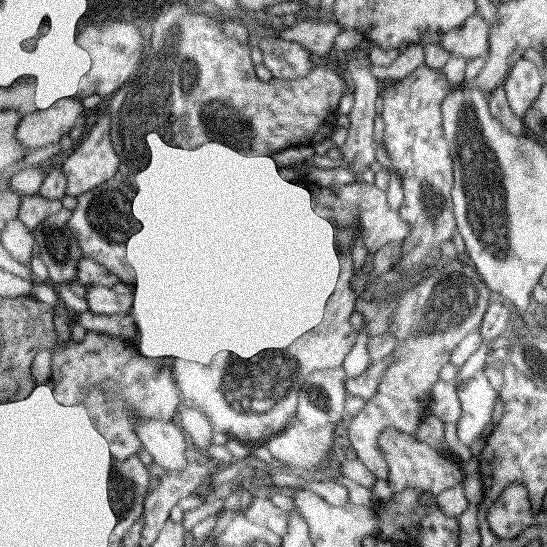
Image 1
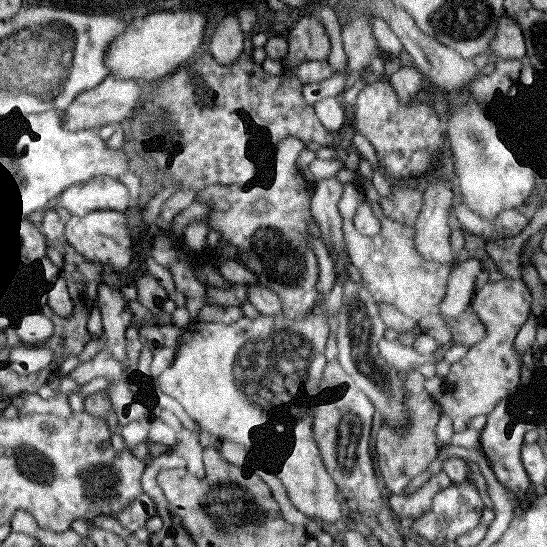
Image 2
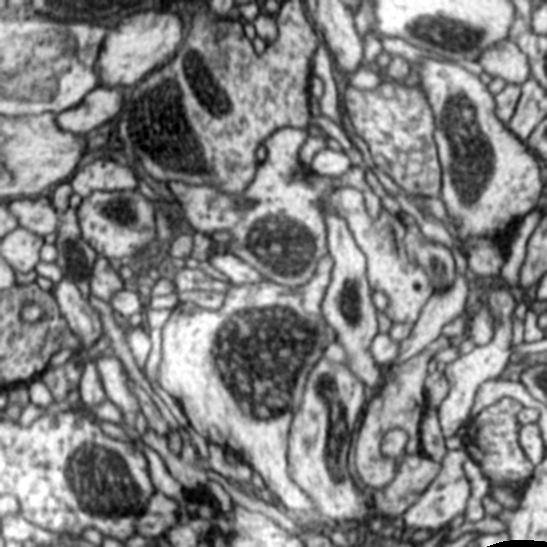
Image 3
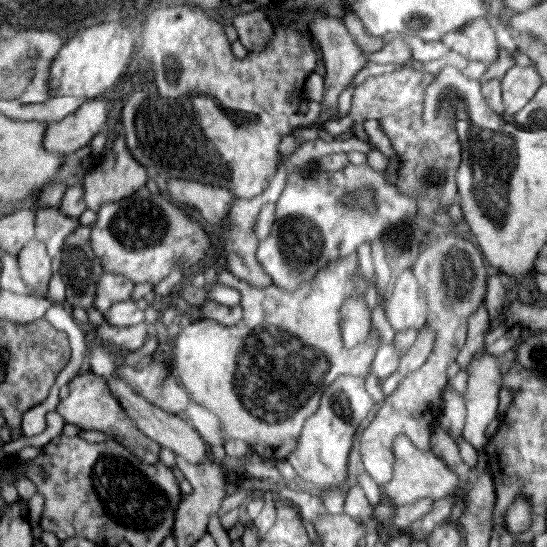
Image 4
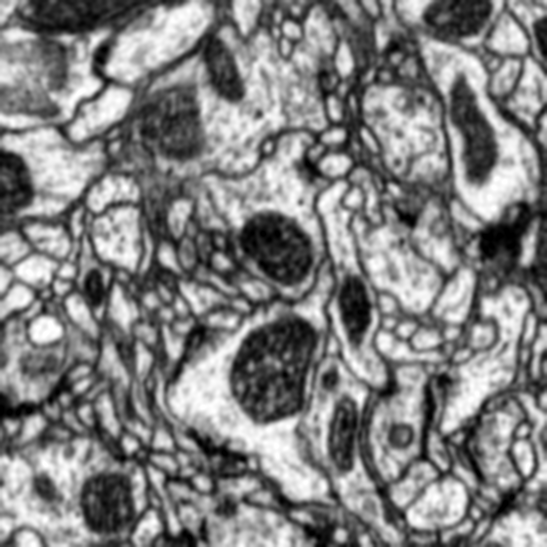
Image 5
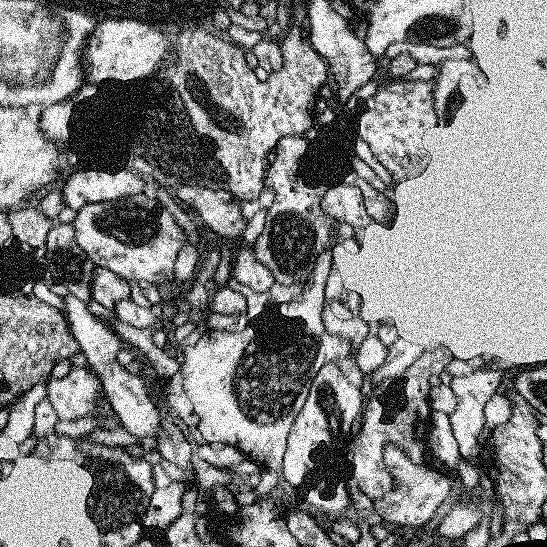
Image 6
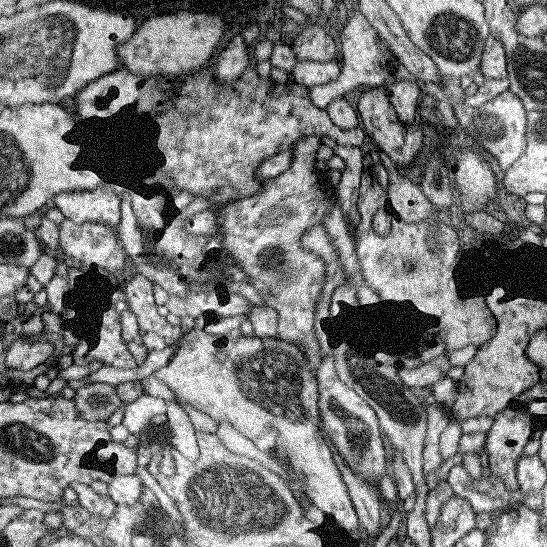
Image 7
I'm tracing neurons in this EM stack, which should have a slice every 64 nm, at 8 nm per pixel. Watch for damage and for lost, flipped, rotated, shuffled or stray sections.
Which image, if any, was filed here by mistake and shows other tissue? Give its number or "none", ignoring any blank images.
none

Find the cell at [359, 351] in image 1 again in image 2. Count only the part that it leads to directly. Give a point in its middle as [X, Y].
[403, 358]

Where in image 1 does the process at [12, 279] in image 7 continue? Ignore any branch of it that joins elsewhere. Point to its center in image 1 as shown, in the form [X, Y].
[18, 242]

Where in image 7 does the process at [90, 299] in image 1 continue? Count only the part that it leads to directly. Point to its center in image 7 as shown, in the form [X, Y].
[151, 341]

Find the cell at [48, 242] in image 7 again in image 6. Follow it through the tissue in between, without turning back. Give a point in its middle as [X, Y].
[51, 206]

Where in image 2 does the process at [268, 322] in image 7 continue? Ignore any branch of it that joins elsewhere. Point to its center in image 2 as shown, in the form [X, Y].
[264, 300]

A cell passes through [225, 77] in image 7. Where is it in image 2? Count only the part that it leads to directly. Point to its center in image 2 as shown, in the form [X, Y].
[227, 43]

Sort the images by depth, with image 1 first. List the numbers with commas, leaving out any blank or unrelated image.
1, 4, 6, 3, 5, 2, 7

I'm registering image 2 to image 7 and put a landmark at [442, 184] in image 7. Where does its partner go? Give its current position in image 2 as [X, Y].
[453, 180]

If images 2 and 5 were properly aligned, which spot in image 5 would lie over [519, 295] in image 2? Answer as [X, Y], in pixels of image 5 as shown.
[519, 301]

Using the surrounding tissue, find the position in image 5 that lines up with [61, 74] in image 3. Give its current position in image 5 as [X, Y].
[47, 87]

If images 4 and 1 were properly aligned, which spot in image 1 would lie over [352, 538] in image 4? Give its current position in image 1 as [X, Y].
[353, 533]

